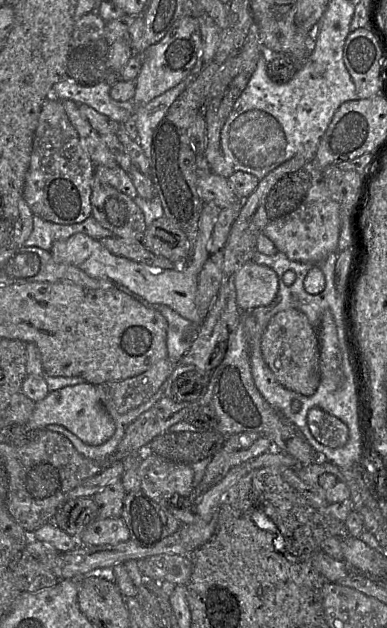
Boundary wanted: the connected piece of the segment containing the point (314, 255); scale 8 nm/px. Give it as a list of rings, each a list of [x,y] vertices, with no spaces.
[[[315,181],[309,188],[300,206],[289,215],[280,219],[271,220],[263,233],[276,246],[278,252],[285,254],[290,260],[318,264],[329,255],[337,252],[342,218],[339,204],[331,198],[331,195],[322,181]]]

